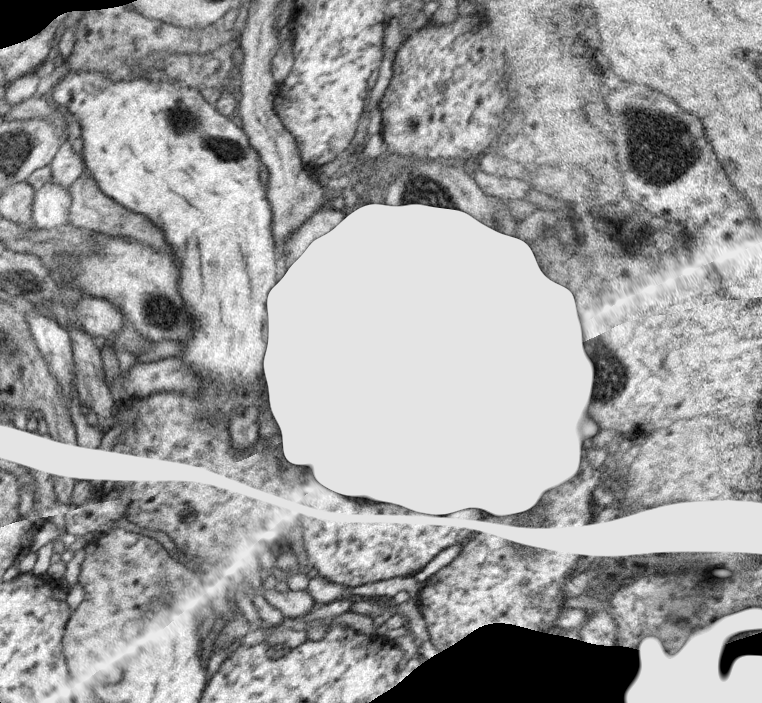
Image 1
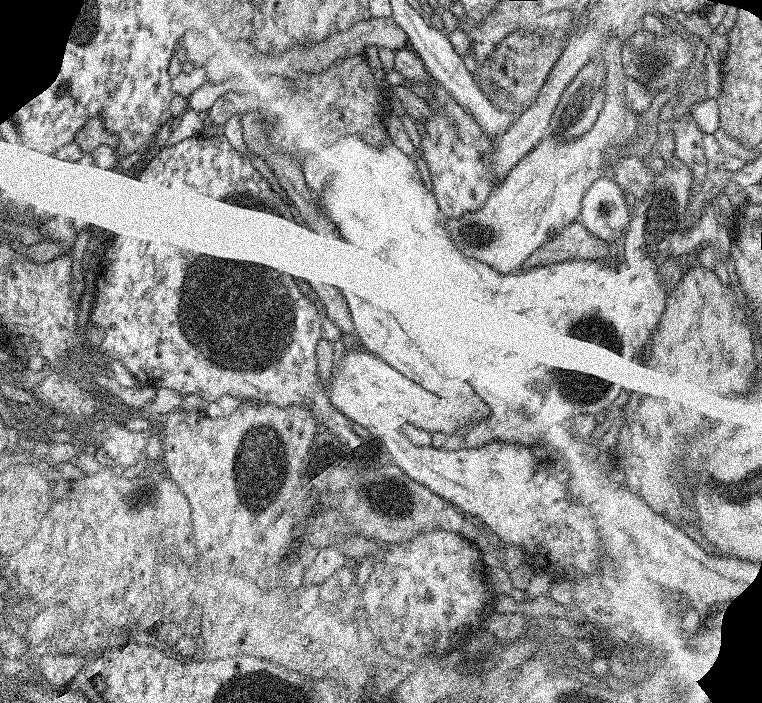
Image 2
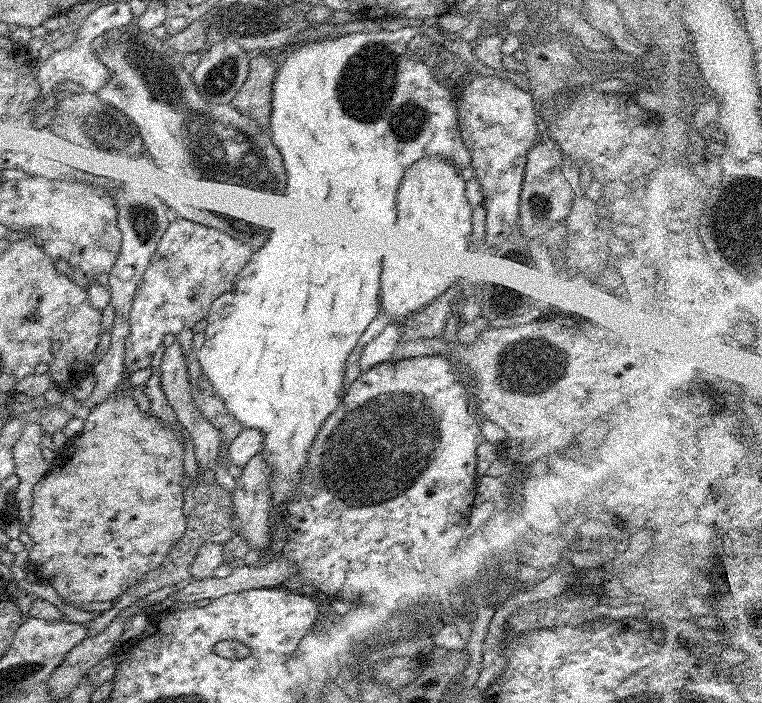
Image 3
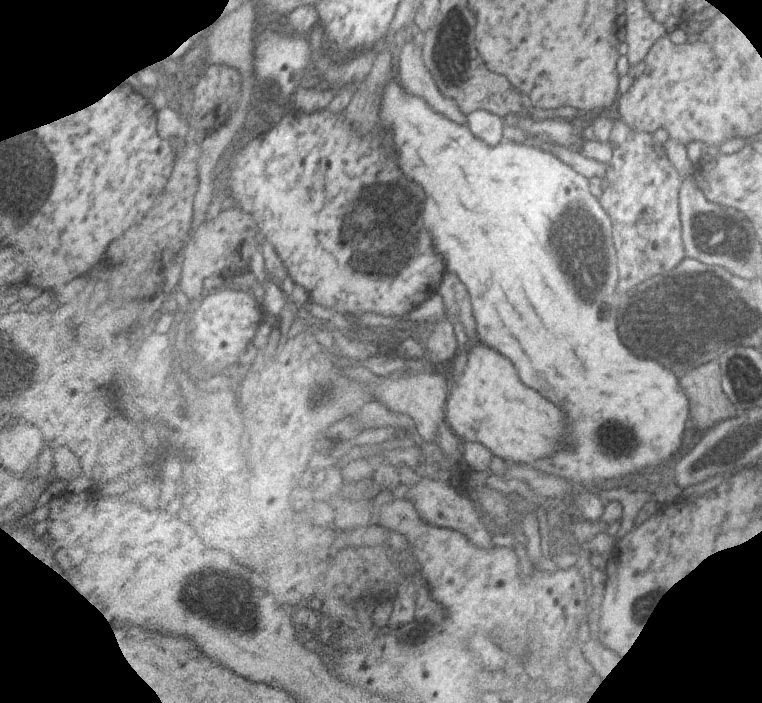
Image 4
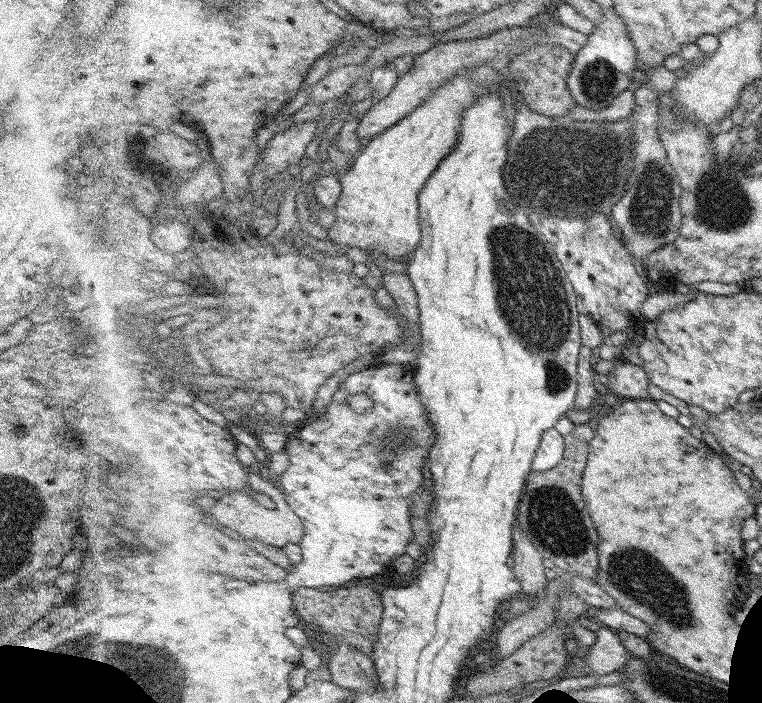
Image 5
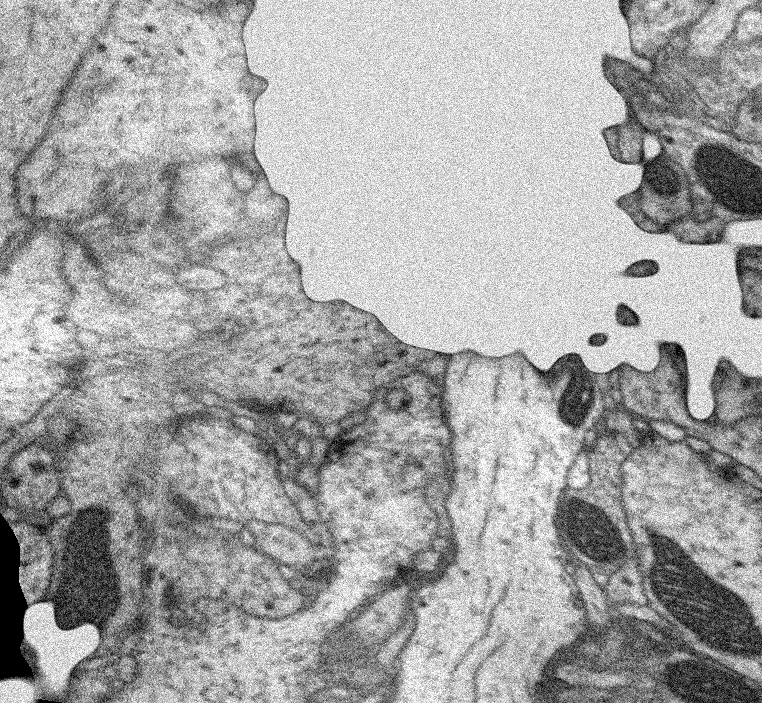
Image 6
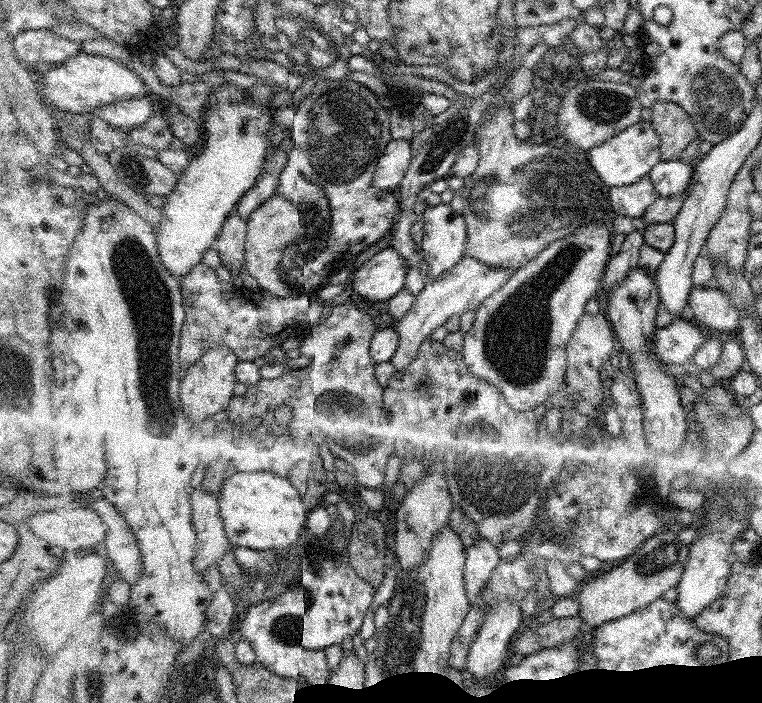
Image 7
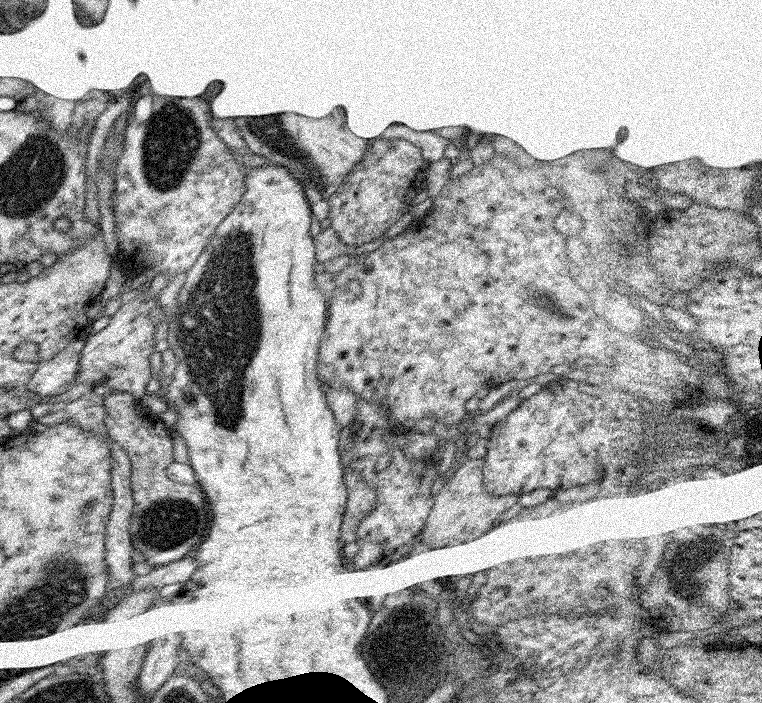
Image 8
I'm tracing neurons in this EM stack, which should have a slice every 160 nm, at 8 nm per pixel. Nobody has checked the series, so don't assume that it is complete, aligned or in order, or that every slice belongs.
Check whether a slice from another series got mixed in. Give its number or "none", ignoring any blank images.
7

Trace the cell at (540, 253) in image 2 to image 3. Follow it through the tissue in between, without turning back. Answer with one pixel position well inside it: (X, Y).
(254, 99)

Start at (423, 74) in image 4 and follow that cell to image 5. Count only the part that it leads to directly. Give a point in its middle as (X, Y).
(528, 566)

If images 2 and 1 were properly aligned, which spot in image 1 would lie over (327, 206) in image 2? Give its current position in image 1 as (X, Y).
(251, 436)

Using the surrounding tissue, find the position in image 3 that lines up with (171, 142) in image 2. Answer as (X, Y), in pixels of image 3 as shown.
(281, 575)

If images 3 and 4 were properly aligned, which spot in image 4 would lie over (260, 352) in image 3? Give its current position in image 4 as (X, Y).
(536, 215)

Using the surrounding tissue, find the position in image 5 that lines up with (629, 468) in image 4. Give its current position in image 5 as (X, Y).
(436, 92)

